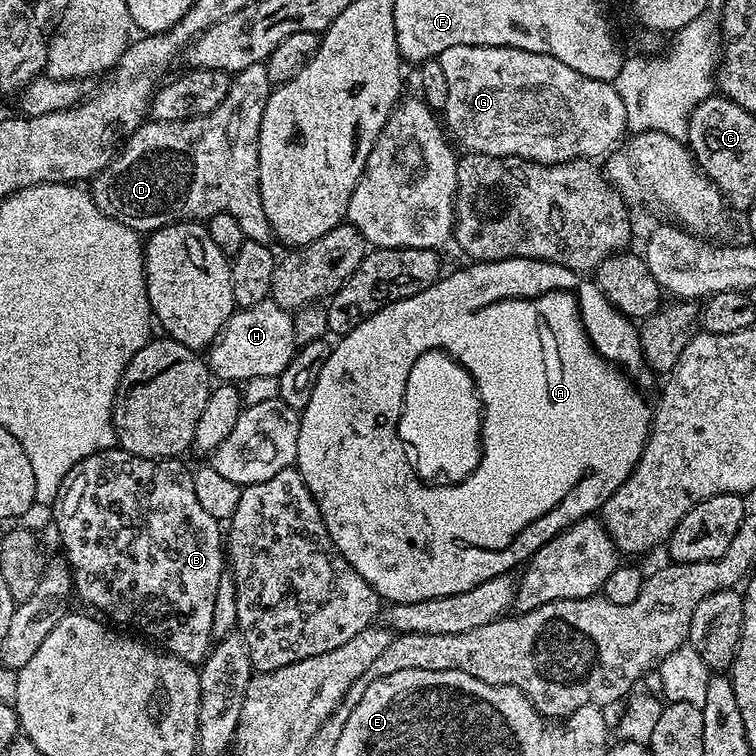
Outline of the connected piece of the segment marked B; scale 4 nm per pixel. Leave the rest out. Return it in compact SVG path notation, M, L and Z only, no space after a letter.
M119 446L108 448L105 452L95 452L93 456L76 465L74 475L67 481L66 487L59 497L58 507L55 509L55 511L57 510L56 528L60 531L61 542L64 543L65 554L63 553L63 555L66 557L66 563L72 569L72 583L77 597L81 596L90 607L97 608L97 610L92 610L97 613L105 612L105 614L100 614L107 617L109 621L117 620L117 622L112 622L123 626L125 629L135 630L148 638L161 636L164 639L163 647L171 652L173 656L185 660L187 664L199 666L204 663L214 645L212 639L214 598L218 594L220 579L226 574L226 548L222 543L221 521L210 518L210 514L206 514L206 510L202 510L202 505L194 494L192 472L189 469L184 469L179 464L180 462L176 458L143 460L141 456L132 456Z

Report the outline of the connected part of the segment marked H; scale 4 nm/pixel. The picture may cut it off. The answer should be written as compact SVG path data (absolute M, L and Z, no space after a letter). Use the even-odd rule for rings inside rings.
M266 299L253 308L233 311L232 317L206 352L208 371L220 382L245 382L266 375L279 377L298 347L294 338L293 313Z

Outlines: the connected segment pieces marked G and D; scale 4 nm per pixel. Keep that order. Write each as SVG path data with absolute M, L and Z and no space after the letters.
M450 46L450 50L442 50L438 59L442 71L446 73L446 82L450 89L442 113L442 120L454 140L454 135L456 135L457 141L455 140L455 143L457 145L460 143L468 152L477 152L487 156L517 156L523 160L533 160L536 164L565 164L571 160L592 160L597 158L596 156L607 157L621 143L622 137L620 135L626 132L625 107L622 106L622 99L615 92L613 85L606 80L586 78L582 74L570 70L570 66L566 66L566 62L558 62L558 58L544 56L541 52L527 52L502 46Z
M266 63L246 66L246 70L232 76L230 90L226 98L222 98L222 106L218 106L218 110L210 110L210 114L193 120L157 120L141 124L140 129L124 141L118 155L91 181L92 201L98 210L141 234L151 234L167 224L207 222L214 214L234 214L234 218L238 218L238 226L242 226L245 240L271 245L274 240L272 227L266 218L266 210L262 210L258 138L262 114L273 87L266 74Z

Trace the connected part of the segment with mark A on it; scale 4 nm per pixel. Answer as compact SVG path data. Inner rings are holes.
M521 256L505 260L482 260L469 265L469 268L460 268L449 276L448 273L441 275L436 284L422 290L422 294L414 294L410 298L402 298L386 305L370 318L366 318L366 322L354 326L354 330L339 337L332 344L332 353L330 358L326 358L326 366L322 366L322 374L318 374L318 382L314 386L314 394L310 394L310 402L306 402L300 412L298 454L294 467L302 474L322 514L322 522L342 558L346 558L346 562L350 562L350 566L354 566L354 570L358 570L364 581L379 594L381 601L388 604L422 602L426 598L462 594L466 590L474 590L474 586L482 586L482 582L490 578L511 573L511 568L519 569L558 533L571 528L585 516L599 513L604 503L616 493L618 486L622 486L622 482L626 482L628 475L634 471L644 443L648 440L649 401L636 400L636 396L628 392L628 384L624 384L624 380L620 380L620 376L616 376L612 368L604 368L604 364L600 364L600 360L592 356L592 348L588 348L588 340L612 340L612 352L624 352L624 356L636 356L641 352L637 325L612 306L595 282L561 264ZM437 350L447 352L471 374L482 405L480 461L473 472L457 484L433 484L421 480L410 463L409 449L401 442L398 431L400 411L404 409L406 378L410 378L410 370L418 357ZM592 400L608 400L608 412L612 412L612 452L604 448L604 436L588 432L588 428L596 428L596 424L600 424L600 420L584 420L588 412L600 412L600 404L592 404ZM588 468L596 468L596 496L568 496L572 480L576 480L580 472L588 472Z

